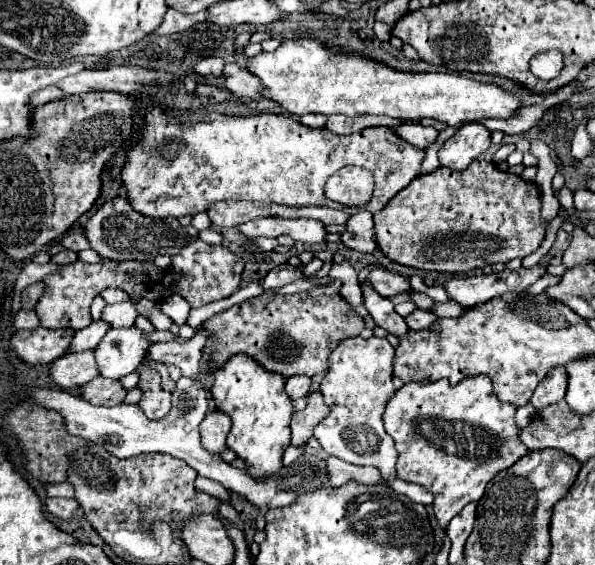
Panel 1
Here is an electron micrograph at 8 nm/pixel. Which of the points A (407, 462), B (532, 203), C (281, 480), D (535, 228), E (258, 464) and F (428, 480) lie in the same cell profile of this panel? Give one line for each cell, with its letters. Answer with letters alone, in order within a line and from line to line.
A F
B D
C
E

